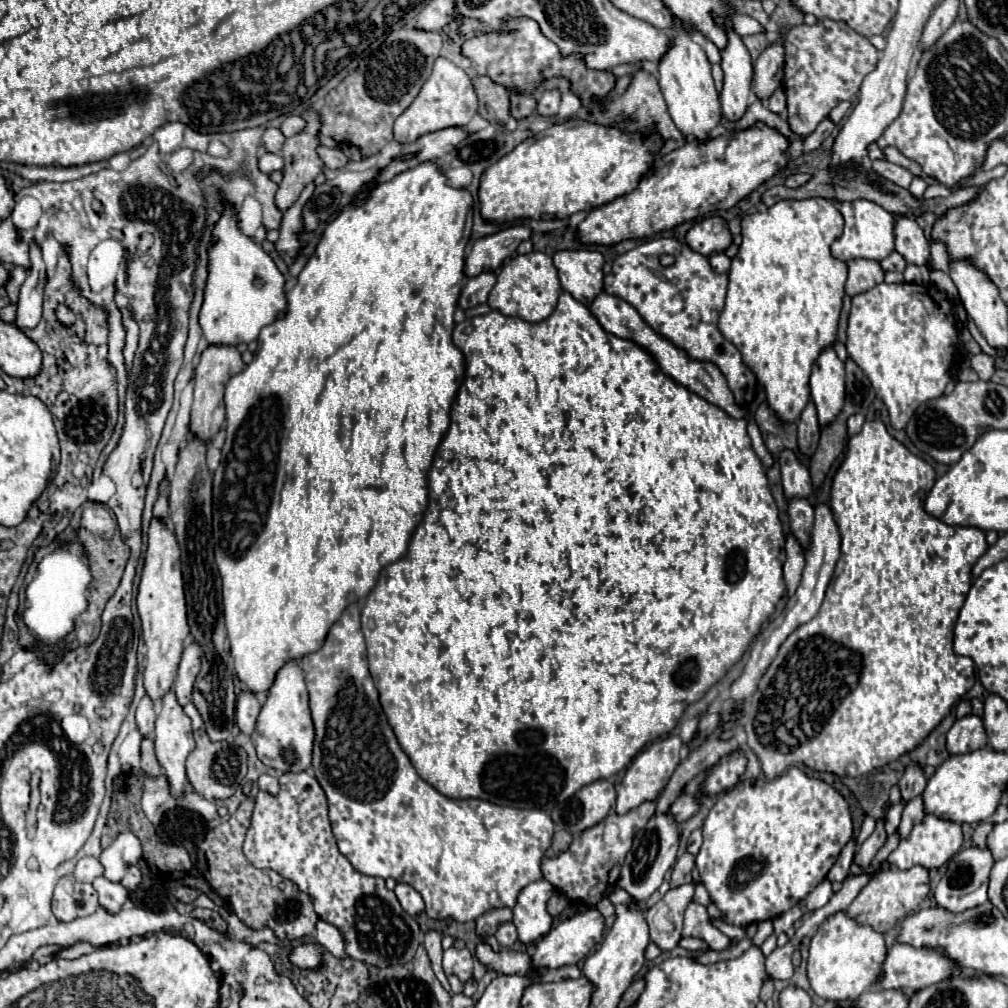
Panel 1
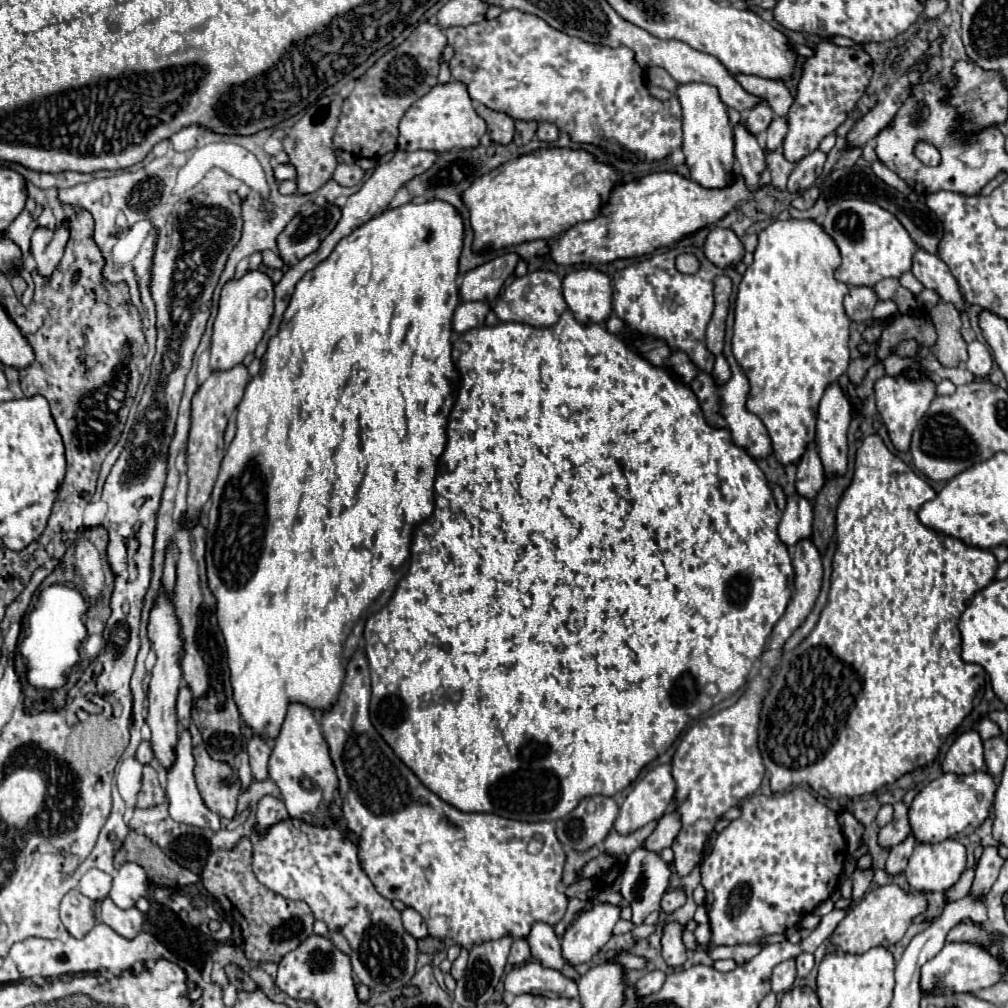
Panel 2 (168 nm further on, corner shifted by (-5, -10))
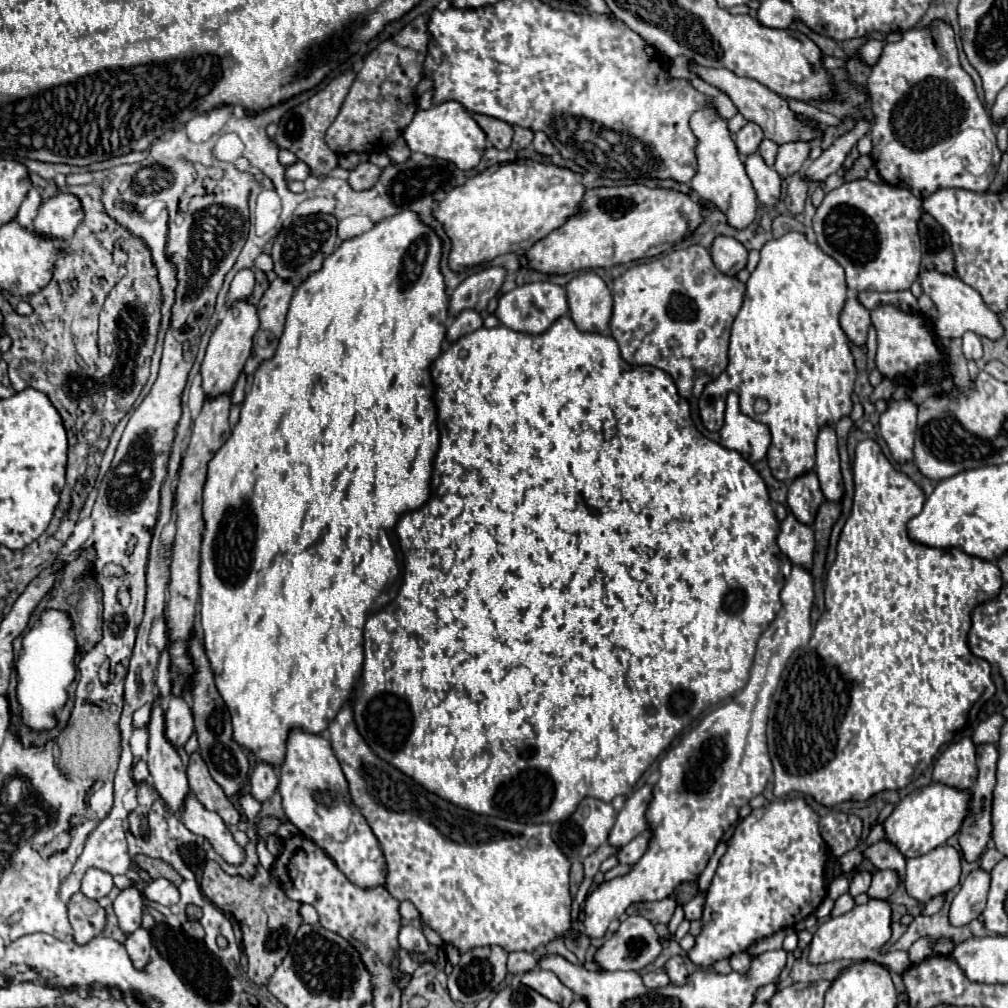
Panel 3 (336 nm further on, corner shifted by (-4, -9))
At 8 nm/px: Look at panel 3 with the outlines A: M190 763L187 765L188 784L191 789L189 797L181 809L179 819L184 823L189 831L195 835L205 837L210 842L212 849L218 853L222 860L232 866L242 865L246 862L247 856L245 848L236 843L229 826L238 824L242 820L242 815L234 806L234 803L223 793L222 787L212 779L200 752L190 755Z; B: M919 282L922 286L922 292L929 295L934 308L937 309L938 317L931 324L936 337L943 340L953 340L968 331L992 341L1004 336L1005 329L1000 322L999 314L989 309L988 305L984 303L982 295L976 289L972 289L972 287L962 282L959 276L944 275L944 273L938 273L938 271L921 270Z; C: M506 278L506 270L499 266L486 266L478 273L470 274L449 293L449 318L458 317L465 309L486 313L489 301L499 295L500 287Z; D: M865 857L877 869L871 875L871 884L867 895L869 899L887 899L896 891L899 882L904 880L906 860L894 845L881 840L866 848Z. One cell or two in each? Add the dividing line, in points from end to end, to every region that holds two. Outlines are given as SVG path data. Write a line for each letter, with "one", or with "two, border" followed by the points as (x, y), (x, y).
A: two, border (191, 792), (207, 810), (215, 812), (227, 826)
B: one
C: one
D: two, border (877, 870), (889, 869), (896, 875), (898, 882)

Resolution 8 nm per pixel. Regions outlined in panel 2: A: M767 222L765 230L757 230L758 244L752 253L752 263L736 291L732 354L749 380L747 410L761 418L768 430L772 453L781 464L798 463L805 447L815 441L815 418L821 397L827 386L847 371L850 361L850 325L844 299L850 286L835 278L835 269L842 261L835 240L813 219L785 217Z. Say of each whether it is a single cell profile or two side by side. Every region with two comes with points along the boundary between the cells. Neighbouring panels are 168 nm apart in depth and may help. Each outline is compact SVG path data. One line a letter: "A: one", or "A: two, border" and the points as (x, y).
A: one

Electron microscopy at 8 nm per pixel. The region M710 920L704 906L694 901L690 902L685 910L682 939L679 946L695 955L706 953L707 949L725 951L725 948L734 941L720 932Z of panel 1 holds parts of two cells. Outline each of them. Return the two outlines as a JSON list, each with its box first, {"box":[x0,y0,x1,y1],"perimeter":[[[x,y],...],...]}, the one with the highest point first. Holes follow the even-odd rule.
[{"box":[682,901,734,951],"perimeter":[[[694,901],[690,902],[684,914],[682,937],[696,937],[706,941],[711,950],[725,951],[734,941],[720,932],[710,920],[704,906]]]},{"box":[679,937,709,955],"perimeter":[[[682,937],[679,942],[679,946],[683,949],[685,948],[685,950],[695,953],[695,955],[699,953],[706,953],[706,950],[709,949],[706,941],[696,937]]]}]

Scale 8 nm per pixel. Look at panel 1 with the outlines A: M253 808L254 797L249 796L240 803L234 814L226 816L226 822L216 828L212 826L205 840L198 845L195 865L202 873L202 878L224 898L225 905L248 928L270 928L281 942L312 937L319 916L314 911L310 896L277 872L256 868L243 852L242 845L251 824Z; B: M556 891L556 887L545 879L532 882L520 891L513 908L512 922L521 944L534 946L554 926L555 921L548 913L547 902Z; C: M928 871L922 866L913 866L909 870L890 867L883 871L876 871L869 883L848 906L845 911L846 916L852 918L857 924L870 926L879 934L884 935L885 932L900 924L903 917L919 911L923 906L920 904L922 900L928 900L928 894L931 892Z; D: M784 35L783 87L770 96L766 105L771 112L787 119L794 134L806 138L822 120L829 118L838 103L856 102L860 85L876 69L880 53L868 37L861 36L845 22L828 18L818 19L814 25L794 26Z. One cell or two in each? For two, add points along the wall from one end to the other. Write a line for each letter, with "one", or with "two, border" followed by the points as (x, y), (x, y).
A: one
B: one
C: one
D: two, border (783, 87), (782, 89), (786, 97), (786, 117)

